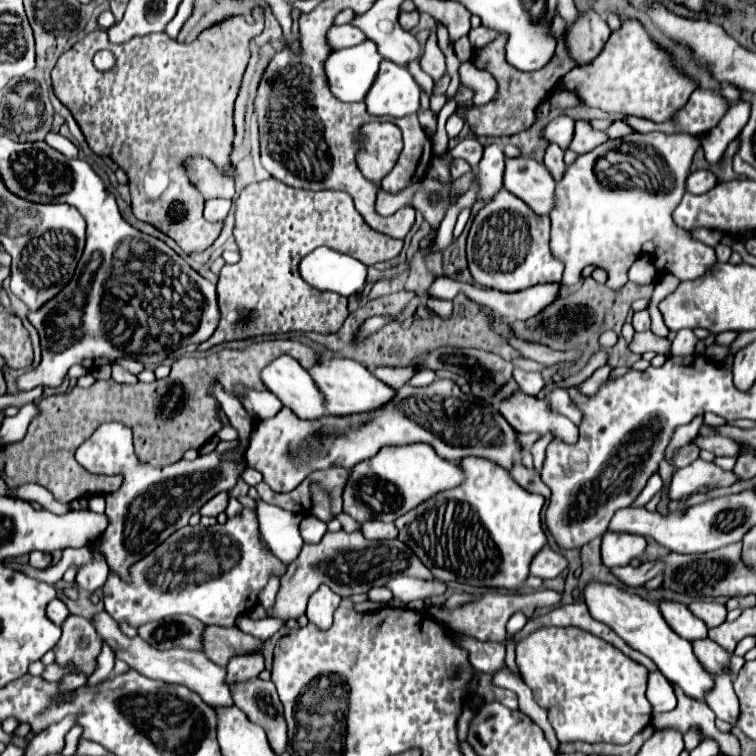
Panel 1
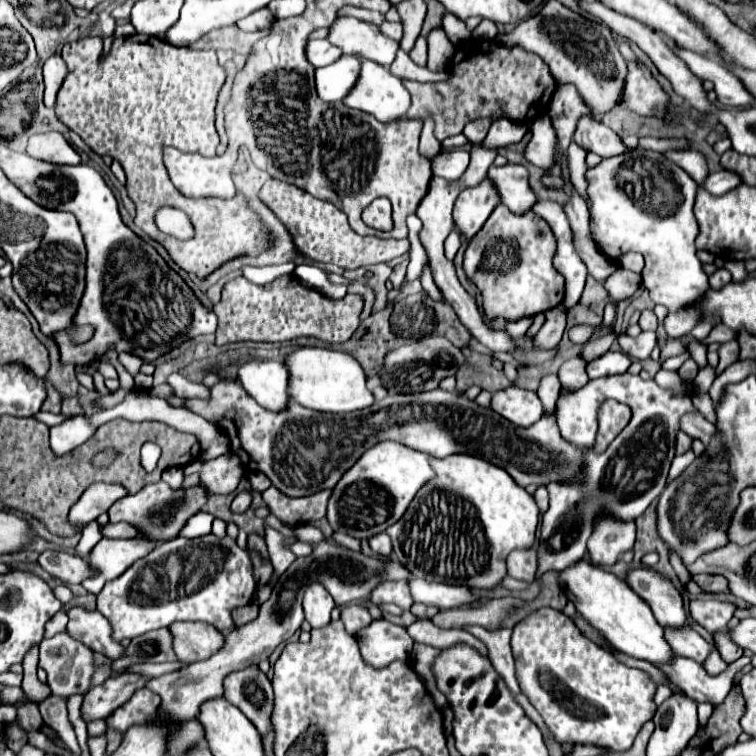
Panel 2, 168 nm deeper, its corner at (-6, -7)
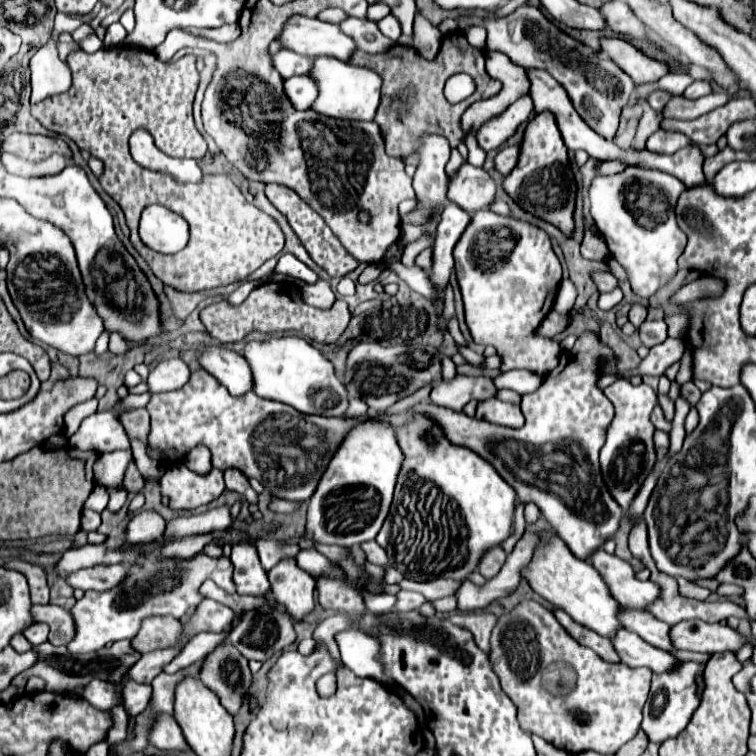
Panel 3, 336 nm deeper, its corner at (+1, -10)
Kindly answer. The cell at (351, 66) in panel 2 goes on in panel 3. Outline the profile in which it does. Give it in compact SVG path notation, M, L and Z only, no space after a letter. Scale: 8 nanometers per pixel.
M293 76L293 78L285 80L283 92L295 110L307 110L307 106L311 106L311 102L315 100L315 94L317 94L315 82L311 82L311 78L307 78L307 76Z

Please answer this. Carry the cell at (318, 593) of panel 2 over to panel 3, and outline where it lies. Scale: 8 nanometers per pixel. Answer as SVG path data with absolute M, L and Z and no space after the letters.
M295 558L279 560L269 572L271 594L279 604L283 604L291 616L303 620L307 612L315 606L315 578L301 570Z

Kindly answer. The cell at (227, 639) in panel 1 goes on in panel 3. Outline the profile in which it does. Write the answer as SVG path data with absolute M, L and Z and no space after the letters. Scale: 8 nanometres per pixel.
M151 616L141 622L139 632L135 638L131 638L131 648L139 654L153 652L157 648L167 648L175 644L175 638L179 638L181 622L171 616Z

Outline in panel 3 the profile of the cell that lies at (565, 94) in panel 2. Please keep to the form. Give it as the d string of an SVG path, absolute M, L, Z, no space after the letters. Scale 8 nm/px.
M541 112L527 124L527 130L523 134L523 142L519 146L517 166L505 176L503 190L525 212L553 224L565 236L573 236L573 230L575 230L573 212L575 212L577 184L575 184L575 176L571 172L571 166L569 166L567 148L561 140L559 128L555 126L551 112Z

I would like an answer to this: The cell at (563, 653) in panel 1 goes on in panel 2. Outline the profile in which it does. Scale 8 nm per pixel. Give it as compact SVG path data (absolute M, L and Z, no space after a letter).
M544 607L520 621L512 633L512 653L524 695L530 699L530 703L536 707L560 743L598 745L612 751L626 751L632 747L640 727L654 717L656 707L652 697L656 683L650 679L650 675L616 661L612 653L604 651L594 641L584 637L572 619L562 611Z

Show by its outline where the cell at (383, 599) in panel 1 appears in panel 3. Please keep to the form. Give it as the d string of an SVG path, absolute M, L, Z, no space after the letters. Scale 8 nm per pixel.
M401 590L399 594L397 594L397 610L401 610L401 612L407 612L407 610L417 610L417 608L421 608L425 604L425 598L421 596L421 594L417 594L417 592L409 592L409 590Z

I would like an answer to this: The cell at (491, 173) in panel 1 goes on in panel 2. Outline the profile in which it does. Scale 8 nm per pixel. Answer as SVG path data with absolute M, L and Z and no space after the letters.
M488 177L480 185L462 191L454 207L454 223L462 231L464 239L476 235L476 231L486 223L486 219L490 217L498 203L500 203L498 189Z

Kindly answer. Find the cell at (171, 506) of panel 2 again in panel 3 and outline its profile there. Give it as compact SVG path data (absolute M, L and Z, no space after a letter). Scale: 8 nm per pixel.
M107 488L107 492L109 492L109 510L111 512L117 512L119 508L123 508L123 504L125 504L125 490L115 490L115 488Z

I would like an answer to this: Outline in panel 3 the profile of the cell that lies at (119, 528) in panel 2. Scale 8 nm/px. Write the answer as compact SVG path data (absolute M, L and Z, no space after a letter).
M139 512L131 518L127 526L127 542L129 544L147 544L155 542L165 532L165 520L157 512Z

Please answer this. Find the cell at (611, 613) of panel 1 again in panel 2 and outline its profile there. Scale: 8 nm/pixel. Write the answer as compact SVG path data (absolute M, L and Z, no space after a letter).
M584 559L578 561L578 565L568 567L560 573L560 579L566 587L568 599L574 601L576 611L594 627L598 629L616 649L624 651L630 657L650 661L654 665L672 663L676 653L672 651L670 643L664 637L664 629L658 625L656 617L652 615L652 609L648 603L638 597L626 581L618 579L616 575L598 569L592 563L586 563Z

